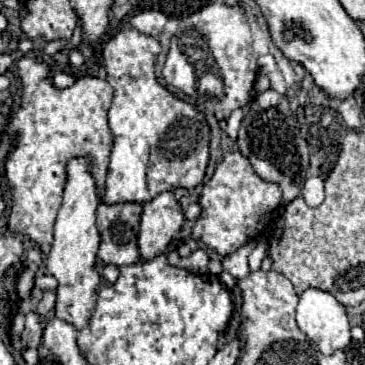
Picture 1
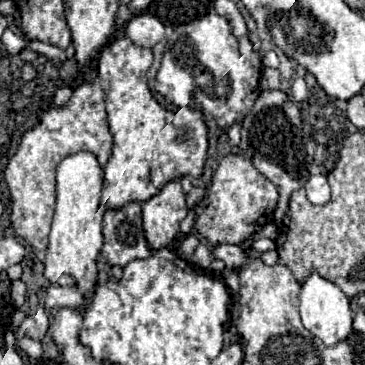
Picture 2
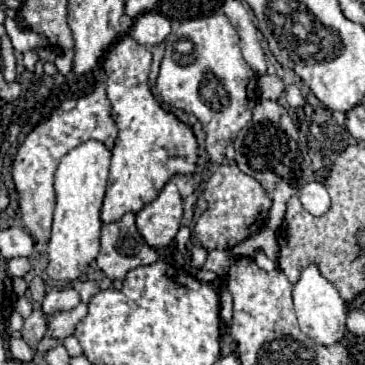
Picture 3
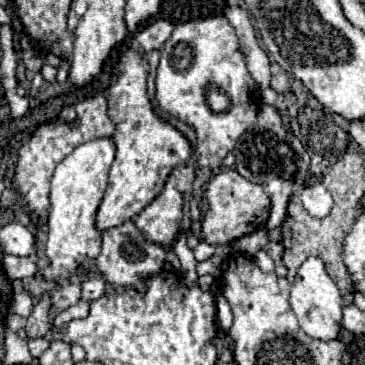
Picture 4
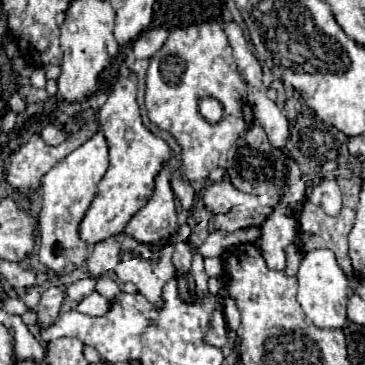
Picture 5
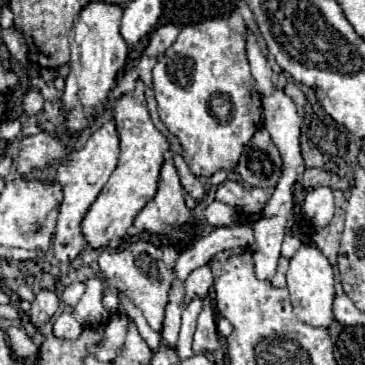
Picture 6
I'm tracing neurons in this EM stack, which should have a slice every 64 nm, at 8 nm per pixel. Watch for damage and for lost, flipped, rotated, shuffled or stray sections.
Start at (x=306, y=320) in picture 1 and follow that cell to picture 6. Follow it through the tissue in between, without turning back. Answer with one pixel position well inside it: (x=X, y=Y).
(x=310, y=281)

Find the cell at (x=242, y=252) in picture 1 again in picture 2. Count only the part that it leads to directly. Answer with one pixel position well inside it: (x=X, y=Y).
(x=234, y=255)

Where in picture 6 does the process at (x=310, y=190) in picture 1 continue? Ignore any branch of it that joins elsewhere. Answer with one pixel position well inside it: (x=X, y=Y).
(x=318, y=206)

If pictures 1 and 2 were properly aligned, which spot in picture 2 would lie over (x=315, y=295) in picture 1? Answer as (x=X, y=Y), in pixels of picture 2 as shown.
(x=319, y=289)

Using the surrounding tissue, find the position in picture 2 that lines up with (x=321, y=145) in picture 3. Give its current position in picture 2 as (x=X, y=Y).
(x=325, y=139)

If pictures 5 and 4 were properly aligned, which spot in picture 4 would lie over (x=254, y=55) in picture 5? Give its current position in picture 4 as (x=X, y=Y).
(x=263, y=50)

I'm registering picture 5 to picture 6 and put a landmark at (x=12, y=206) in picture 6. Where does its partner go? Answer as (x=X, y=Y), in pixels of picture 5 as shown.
(x=3, y=211)

